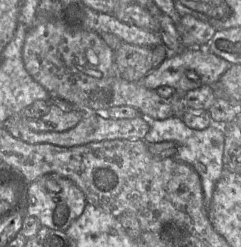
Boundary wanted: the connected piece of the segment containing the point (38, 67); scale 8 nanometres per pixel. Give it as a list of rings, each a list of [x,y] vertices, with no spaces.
[[[55,20],[36,22],[27,31],[22,47],[26,71],[52,98],[80,107],[105,111],[115,106],[131,106],[142,116],[164,120],[173,116],[170,98],[160,97],[155,90],[139,82],[123,79],[114,64],[114,51],[92,31],[74,31]]]

